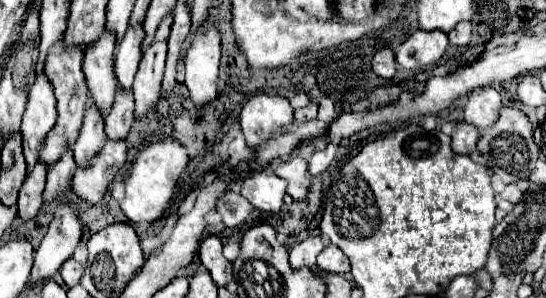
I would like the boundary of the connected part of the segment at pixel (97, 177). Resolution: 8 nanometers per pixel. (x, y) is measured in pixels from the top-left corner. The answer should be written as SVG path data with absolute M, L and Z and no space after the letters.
M105 142L105 148L95 156L89 170L75 172L73 192L87 204L99 204L107 194L107 186L119 174L119 170L127 162L127 146L125 142Z

